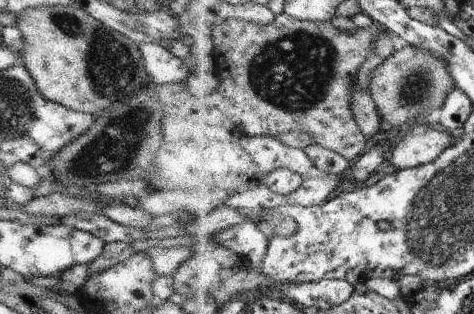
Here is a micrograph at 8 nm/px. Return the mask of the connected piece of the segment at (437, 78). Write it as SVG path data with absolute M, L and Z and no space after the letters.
M409 44L396 51L371 73L370 92L381 111L386 127L401 127L408 123L422 122L433 111L441 109L446 97L456 87L445 59L435 57L425 49Z

